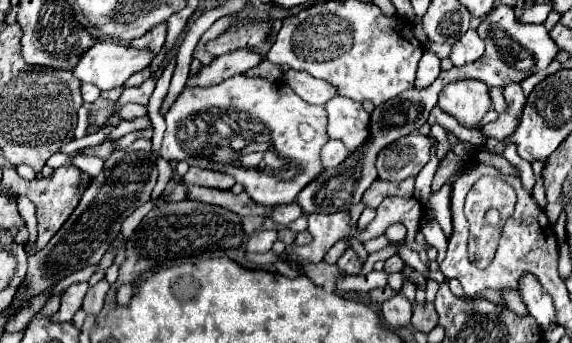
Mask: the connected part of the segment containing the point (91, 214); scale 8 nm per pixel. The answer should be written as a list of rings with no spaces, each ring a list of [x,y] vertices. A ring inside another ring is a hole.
[[[146,139],[134,141],[130,147],[112,153],[108,161],[104,161],[104,171],[90,183],[84,191],[78,207],[72,211],[68,221],[60,227],[60,231],[48,241],[42,251],[28,255],[28,291],[18,305],[24,307],[30,297],[48,291],[56,285],[62,277],[80,271],[88,265],[94,265],[102,259],[106,249],[110,247],[114,235],[120,231],[122,221],[142,203],[150,199],[150,193],[156,185],[158,171],[156,171],[156,155],[152,153],[152,143]],[[62,269],[62,275],[58,275]]]

